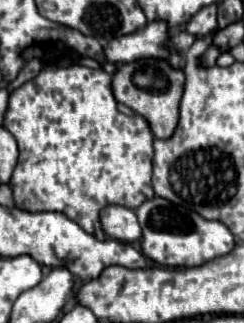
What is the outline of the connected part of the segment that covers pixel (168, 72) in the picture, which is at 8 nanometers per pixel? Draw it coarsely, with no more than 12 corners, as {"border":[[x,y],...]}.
{"border":[[161,59],[119,65],[113,97],[169,139],[183,69]]}

